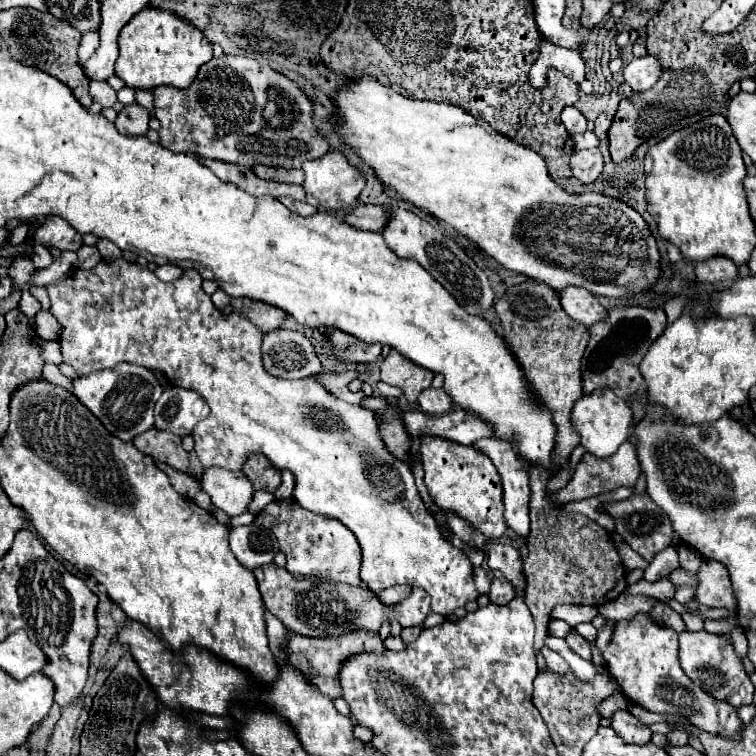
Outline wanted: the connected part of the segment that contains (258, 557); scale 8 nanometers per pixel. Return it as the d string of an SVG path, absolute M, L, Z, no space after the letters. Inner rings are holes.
M258 525L232 527L230 549L248 571L256 571L256 567L272 563L274 555L280 551L276 535L270 529Z

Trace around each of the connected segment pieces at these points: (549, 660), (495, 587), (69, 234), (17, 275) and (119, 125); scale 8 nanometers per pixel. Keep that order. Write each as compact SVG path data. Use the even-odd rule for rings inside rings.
M542 649L542 655L544 655L544 659L546 659L546 665L548 665L548 669L550 671L556 671L556 673L564 673L564 671L568 671L570 667L568 667L568 663L556 653L556 651L552 651L552 649Z
M492 579L490 601L496 605L508 605L516 597L516 589L506 579Z
M44 219L32 239L34 243L56 247L60 251L78 251L82 247L82 235L64 219Z
M16 255L8 267L8 277L14 283L14 291L22 291L30 283L34 273L36 273L36 267L32 259L28 255Z
M134 103L134 105L126 105L118 113L114 125L122 135L142 137L148 133L148 119L150 119L150 113L144 107L140 107L138 103Z

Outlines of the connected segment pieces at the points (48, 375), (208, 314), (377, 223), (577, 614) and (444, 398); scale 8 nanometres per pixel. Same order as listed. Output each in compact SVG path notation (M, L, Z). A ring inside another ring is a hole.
M46 363L44 369L42 369L42 373L44 373L44 379L48 379L48 381L52 381L52 383L58 383L58 385L62 385L62 387L66 387L66 389L72 389L72 381L60 373L58 365Z
M120 257L120 259L114 259L114 261L100 261L94 269L88 269L88 271L82 271L82 269L72 271L68 277L46 285L46 291L48 291L50 303L52 303L50 313L58 319L58 323L64 329L64 333L60 335L60 345L62 345L62 359L64 359L66 365L74 367L76 373L82 377L82 375L90 375L90 373L94 373L98 369L110 369L110 367L114 367L114 365L118 365L122 361L128 361L128 363L144 365L148 369L156 369L156 371L164 373L168 377L168 381L172 385L176 385L176 387L186 387L186 389L192 389L192 391L200 393L204 397L204 401L208 403L208 407L210 407L208 419L200 421L194 427L194 431L192 431L192 437L196 441L194 451L196 451L200 463L204 467L222 467L222 469L230 469L230 471L240 471L242 465L248 461L248 455L262 453L276 469L292 471L294 481L296 481L296 485L294 485L294 499L304 509L310 509L310 511L314 511L318 515L340 519L358 537L358 543L362 547L360 579L366 583L366 587L370 587L372 591L384 591L386 587L392 587L392 585L398 585L398 583L406 583L406 585L412 585L412 587L422 587L432 597L432 611L440 613L440 615L450 615L450 613L454 613L456 607L464 607L468 601L478 599L478 591L476 591L476 585L474 585L474 579L472 579L472 573L474 573L472 563L468 561L468 557L460 549L456 549L452 543L444 541L444 537L438 533L438 527L436 527L436 521L434 521L432 513L426 509L422 497L418 495L418 489L414 485L414 475L412 475L410 465L406 461L396 459L388 451L388 447L386 447L386 443L384 443L384 439L382 439L382 435L378 431L378 423L374 419L374 411L338 399L336 395L326 391L326 387L322 387L312 377L298 379L298 381L288 381L288 379L278 379L278 377L268 375L268 371L264 371L262 355L260 355L264 333L256 331L256 327L252 327L252 323L248 323L248 319L240 319L240 315L236 315L236 313L230 313L230 317L224 317L222 311L214 307L210 295L204 293L202 277L200 277L200 273L196 269L186 269L182 273L182 277L176 279L176 283L162 283L148 267L138 265L138 263L128 263L128 261L124 261ZM88 277L96 279L96 291L90 291L90 283L88 283L90 279Z
M358 205L354 207L350 213L346 213L342 217L348 225L362 229L362 231L382 231L388 219L388 213L384 211L384 207L378 205Z
M560 605L558 611L552 611L552 619L564 619L568 625L578 625L582 621L592 621L598 615L596 607L568 607Z
M430 387L424 393L420 393L418 405L428 415L444 415L452 409L452 399L448 397L448 393L444 389Z

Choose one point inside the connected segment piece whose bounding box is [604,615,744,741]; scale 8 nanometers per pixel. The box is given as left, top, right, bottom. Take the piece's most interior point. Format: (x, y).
(643, 657)

